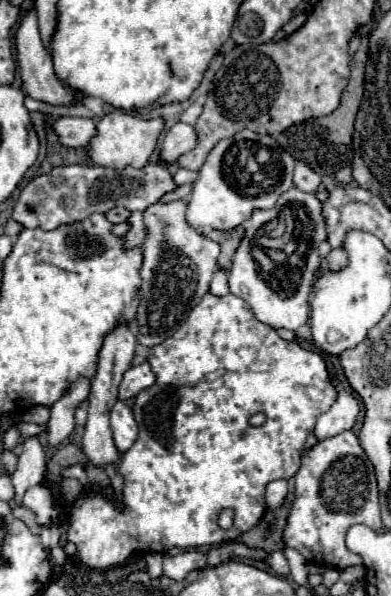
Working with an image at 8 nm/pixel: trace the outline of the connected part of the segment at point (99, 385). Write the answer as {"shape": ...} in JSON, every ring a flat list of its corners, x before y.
{"shape":[[121,324,121,328,115,328,109,336,105,336,105,344,101,348,101,360,97,362,97,374,91,384,91,394,89,394,89,418,85,424,85,434,83,434,83,454,87,456,87,462,95,468,103,468,109,464,119,462,119,452,113,442,113,432,109,426,109,412,113,404,117,402,117,390,121,384,121,378,125,370,131,366,133,354,135,354,137,338,129,324]]}

